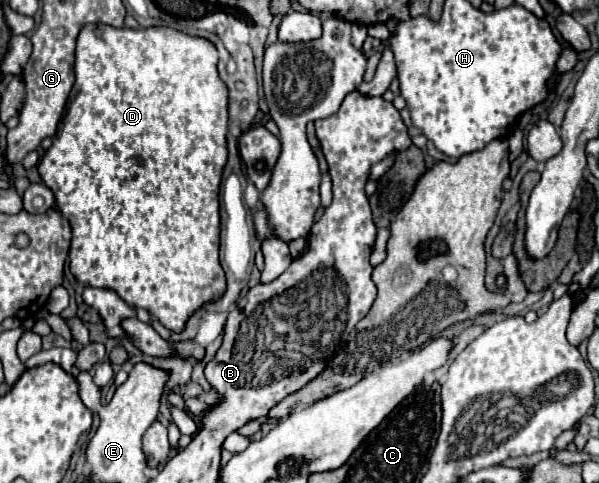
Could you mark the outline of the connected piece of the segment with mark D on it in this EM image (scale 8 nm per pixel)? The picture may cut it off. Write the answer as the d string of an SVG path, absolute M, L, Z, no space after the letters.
M88 24L82 28L76 46L76 82L68 98L66 114L52 146L46 150L38 164L42 182L54 192L58 210L72 226L70 246L70 270L78 282L94 288L114 290L128 306L148 310L156 320L172 332L182 332L188 318L206 302L222 296L226 290L226 276L218 260L220 246L220 182L228 160L226 135L228 132L228 90L218 76L218 52L206 38L194 38L184 32L166 26L154 26L146 30L112 28L104 24Z

